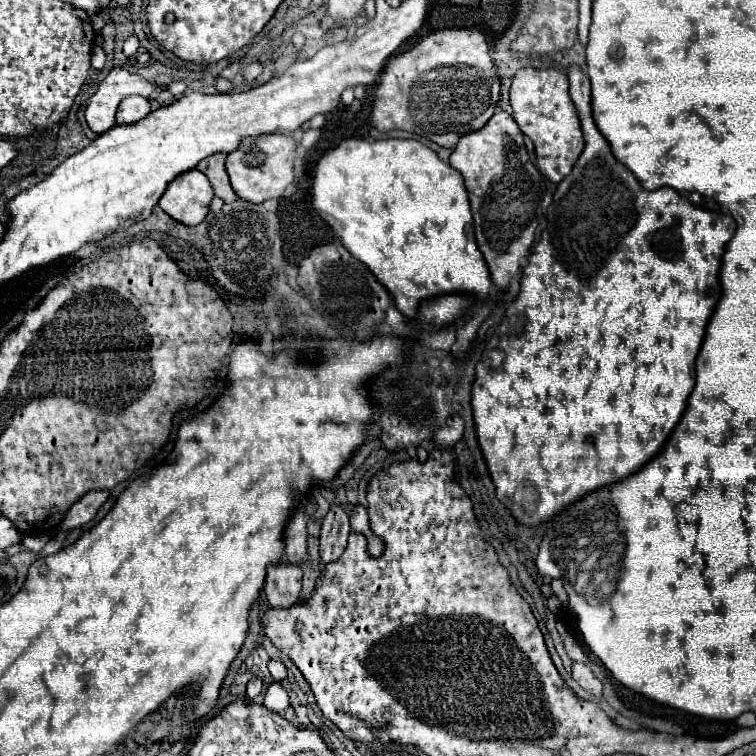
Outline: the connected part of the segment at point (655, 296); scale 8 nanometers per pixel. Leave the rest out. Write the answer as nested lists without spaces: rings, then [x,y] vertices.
[[[572,65],[572,67],[568,69],[568,81],[570,81],[570,97],[572,97],[572,101],[574,101],[574,105],[576,105],[576,109],[578,109],[578,115],[580,115],[580,125],[582,125],[582,133],[584,133],[586,147],[584,147],[580,159],[576,161],[572,173],[570,173],[566,179],[562,179],[562,181],[558,183],[558,187],[556,187],[552,205],[548,207],[548,213],[546,213],[546,221],[548,221],[548,223],[546,223],[546,227],[542,229],[538,243],[532,247],[532,253],[530,253],[530,257],[528,257],[528,265],[522,267],[522,275],[520,275],[520,293],[518,293],[518,297],[506,307],[506,313],[504,313],[504,317],[502,317],[502,321],[500,321],[496,333],[494,333],[494,335],[490,337],[490,341],[486,343],[484,355],[482,355],[482,359],[480,359],[478,365],[476,365],[476,381],[474,381],[474,385],[472,385],[472,409],[474,409],[476,433],[478,433],[478,441],[480,441],[480,447],[482,447],[484,457],[486,457],[486,463],[488,463],[488,469],[490,469],[490,475],[492,475],[492,481],[494,481],[494,485],[496,485],[496,495],[498,495],[498,499],[500,499],[504,505],[512,507],[514,517],[516,517],[518,521],[522,521],[524,525],[530,525],[530,527],[536,527],[536,525],[546,523],[548,519],[552,519],[552,515],[556,515],[556,511],[562,511],[568,503],[574,503],[576,499],[580,499],[580,495],[586,495],[588,491],[594,491],[596,487],[604,487],[604,485],[608,485],[608,483],[614,483],[616,479],[624,479],[624,475],[632,475],[632,471],[640,469],[644,463],[648,463],[648,459],[652,459],[652,455],[656,455],[656,451],[660,451],[660,447],[662,447],[664,441],[668,439],[672,427],[676,427],[680,415],[684,413],[684,407],[686,407],[686,403],[688,403],[688,397],[690,397],[690,393],[692,393],[692,389],[694,389],[694,361],[696,361],[696,355],[698,355],[698,351],[700,351],[700,345],[702,345],[702,339],[704,339],[704,331],[706,331],[708,319],[710,319],[710,315],[712,315],[712,311],[714,311],[714,307],[716,307],[720,295],[722,295],[722,287],[720,287],[720,281],[718,281],[718,271],[720,271],[722,255],[724,255],[726,243],[734,237],[734,231],[736,231],[736,221],[734,221],[734,217],[732,217],[730,213],[726,213],[726,211],[724,211],[724,213],[712,213],[712,211],[708,211],[708,209],[702,209],[702,207],[694,205],[690,199],[682,197],[680,193],[678,193],[678,203],[676,203],[676,191],[674,191],[674,195],[672,195],[672,189],[670,189],[670,193],[664,193],[664,189],[658,191],[658,193],[646,191],[646,189],[638,183],[638,179],[612,155],[608,141],[606,141],[604,135],[598,131],[598,127],[596,127],[594,119],[592,119],[592,107],[590,107],[592,97],[590,97],[590,81],[588,81],[588,77],[584,77],[582,71],[580,71],[576,65]]]

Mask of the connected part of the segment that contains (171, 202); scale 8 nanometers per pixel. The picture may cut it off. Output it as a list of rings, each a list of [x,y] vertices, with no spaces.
[[[190,171],[190,175],[180,175],[168,185],[168,191],[162,195],[158,205],[174,221],[192,227],[206,219],[212,197],[214,191],[206,175],[200,175],[200,171]]]

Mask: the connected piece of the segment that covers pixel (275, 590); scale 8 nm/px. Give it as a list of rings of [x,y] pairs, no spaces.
[[[280,561],[268,567],[264,593],[270,607],[290,607],[300,599],[302,569],[288,561]]]

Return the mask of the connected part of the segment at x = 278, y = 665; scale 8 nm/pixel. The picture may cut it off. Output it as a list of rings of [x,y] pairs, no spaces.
[[[270,659],[268,661],[268,671],[276,681],[282,681],[286,677],[286,667],[284,667],[284,663],[280,659]]]

